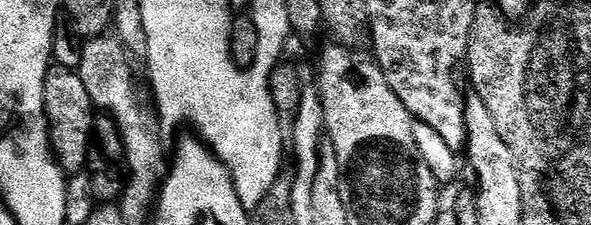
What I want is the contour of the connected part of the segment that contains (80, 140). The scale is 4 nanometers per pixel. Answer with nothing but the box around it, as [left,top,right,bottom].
[44,66,94,175]

